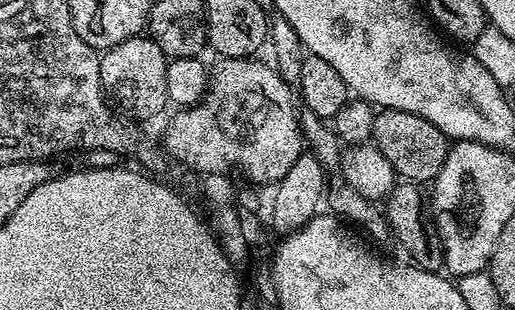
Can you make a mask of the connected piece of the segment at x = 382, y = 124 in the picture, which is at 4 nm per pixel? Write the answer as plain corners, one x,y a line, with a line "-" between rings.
388,109
376,112
371,142
379,149
379,153
383,153
383,157
387,157
387,161
391,161
393,170
402,180
418,185
432,184
439,169
443,169
443,161
447,161
447,153
451,146
451,140
439,129
435,129
431,121
415,113

